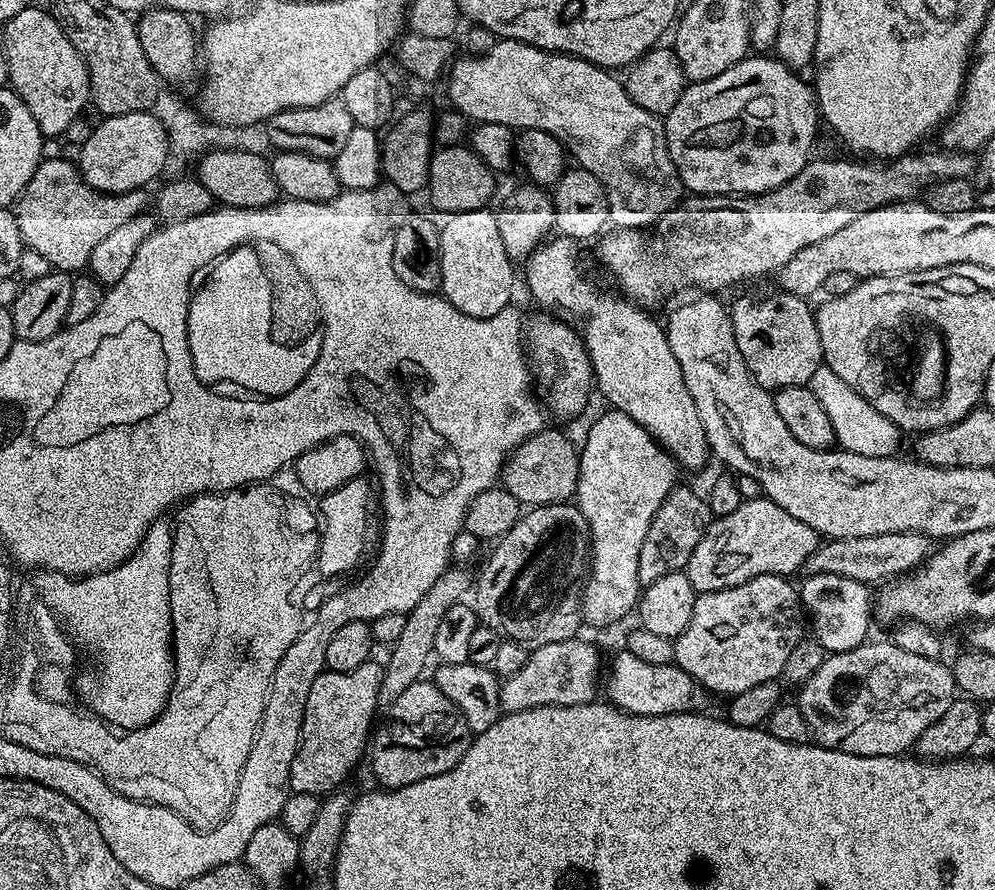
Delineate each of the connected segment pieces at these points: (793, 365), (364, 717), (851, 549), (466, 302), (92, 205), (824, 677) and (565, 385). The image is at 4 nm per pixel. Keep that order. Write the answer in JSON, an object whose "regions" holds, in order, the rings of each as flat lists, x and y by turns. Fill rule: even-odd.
{"regions":[[[776,290,773,296,751,300,740,296,730,304,734,342,742,350,742,358,750,374,763,388,775,390,805,386,821,368,824,355,820,332,816,328,814,308,805,297]],[[369,662,349,672,323,671,314,678,306,698,306,714,300,731,300,745,290,766,292,792,327,797,337,791,340,784,356,768,360,755,365,755,374,732,372,719,381,707,380,687,384,669]],[[920,532,874,534,870,538,829,539,816,549,806,568,809,573,841,575,843,578,852,578,855,582,876,586,919,568,930,555,928,544,929,537]],[[487,207,465,212,453,212,440,228,440,265,442,266,442,282,440,292,443,299,452,303,462,314,470,314,470,318,494,318,498,310,509,307,512,301,512,287,518,284,518,276,512,273,514,262,506,254,506,246,502,246,502,234,498,234,496,212]],[[44,158,34,170,30,182,26,182,26,186,20,191,14,211,25,245,38,250,38,254,43,254,55,271,76,274,87,269,90,254,94,254,98,242,103,242,107,236,114,234,114,230,118,230,118,226,123,226,125,222,130,222,130,218,149,211,148,194,142,188,129,192,99,192,81,178,80,169,73,161,71,164,68,160]],[[865,642,848,652,828,654,820,668,800,687,798,703,806,718,811,739,822,748,833,748,855,756,898,756,907,753,916,739,957,699,958,689,951,667,943,659,932,659,900,649,893,642]],[[540,315,544,316,529,319,526,324,526,355,535,387,551,415,553,412,556,416,576,416,587,406,592,392,594,396,592,363,584,349,583,335,555,315]]]}

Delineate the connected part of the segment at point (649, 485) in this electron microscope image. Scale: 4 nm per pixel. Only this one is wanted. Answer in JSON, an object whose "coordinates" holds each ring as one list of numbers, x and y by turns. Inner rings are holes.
{"coordinates":[[615,410,607,411,593,422,584,440,584,448,582,444,579,449,580,477,574,497,581,514,586,518,590,533,590,579,583,585,582,616,596,628,618,623,631,608,633,611,637,607,642,591,638,578,638,554,654,514,658,514,662,502,678,484,678,465,672,455,646,429,638,426,634,418]]}

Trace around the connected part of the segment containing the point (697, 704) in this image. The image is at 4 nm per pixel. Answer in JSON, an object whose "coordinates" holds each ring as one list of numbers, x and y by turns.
{"coordinates":[[621,650,612,660,612,665,606,668,606,688,608,684,607,703,623,712,635,716,665,716,675,712,695,712,704,710,710,699,710,693,704,685,700,684,686,670,677,664,655,664,642,662,642,658,633,652]]}

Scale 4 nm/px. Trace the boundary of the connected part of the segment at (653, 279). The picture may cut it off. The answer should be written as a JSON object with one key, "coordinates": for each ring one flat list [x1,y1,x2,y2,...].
{"coordinates":[[955,150,939,151,940,152,917,151,915,154,897,156,891,162,885,163,888,164,885,168,879,168,879,166,876,165,879,163,876,162,868,163,872,164,868,165,855,164,852,160,816,160,817,158,812,158,809,159,808,165,802,171,798,174,794,174,794,178,790,178,790,182,786,182,782,186,778,186,769,192,763,192,761,196,741,196,739,194,730,196,698,196,692,194,683,202,677,204,676,207,668,211,666,215,661,216,658,221,658,226,656,226,660,228,654,229,653,232,644,232,648,230,645,230,640,226,616,228,615,230,609,231,607,235,599,241,599,244,601,243,600,260,610,271,612,271,612,276,616,279,617,284,615,287,619,289,627,299,633,302,639,302,644,306,662,303,667,296,674,295,679,288,696,288,692,290,699,290,704,294,720,294,720,291,722,291,723,288,728,288,731,284,740,284,743,280,750,280,754,276,764,276,767,272,772,272,772,274,779,273,780,268,786,266,786,262,790,262,790,258,794,258,794,254,798,254,798,250,802,250,806,246,814,246,814,242,822,242,822,238,830,238,830,234,835,234,836,231,842,230,842,226,850,226,850,222,854,222,854,218,858,218,858,214,866,214,866,210,874,210,878,206,884,206,886,204,897,204,903,200,917,199,917,197,923,193,924,189,927,188,929,184,933,184,936,180,966,180,975,173,978,167,978,160,973,153,957,152]]}

